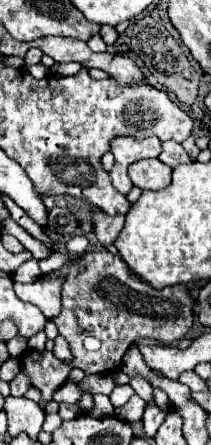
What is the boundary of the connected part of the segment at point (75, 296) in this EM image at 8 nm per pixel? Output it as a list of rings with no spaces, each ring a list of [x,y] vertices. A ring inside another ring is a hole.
[[[95,251],[95,253],[85,253],[77,263],[63,267],[61,271],[55,271],[51,275],[63,275],[65,277],[65,285],[63,285],[63,307],[59,317],[53,319],[53,323],[57,325],[59,333],[67,339],[73,361],[71,363],[63,363],[59,361],[51,351],[25,351],[19,357],[21,369],[23,373],[31,379],[31,385],[35,389],[41,391],[41,409],[45,411],[45,405],[53,399],[53,393],[57,391],[57,387],[61,387],[71,369],[83,369],[87,375],[103,375],[103,373],[111,373],[117,371],[121,365],[121,359],[125,355],[125,351],[129,349],[129,345],[133,345],[137,339],[141,337],[149,337],[155,339],[159,343],[173,343],[185,337],[185,333],[191,329],[193,325],[193,317],[195,317],[195,297],[191,295],[187,285],[177,285],[177,287],[165,287],[165,289],[153,289],[151,285],[143,283],[141,279],[137,279],[135,275],[129,273],[129,267],[123,263],[123,259],[115,253],[109,251]]]

